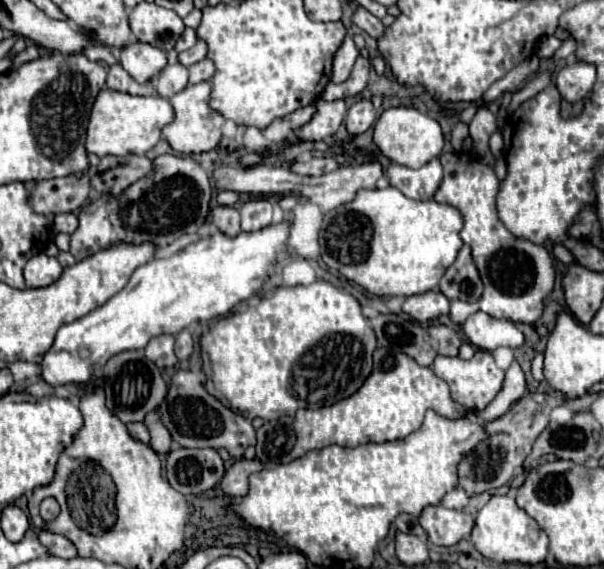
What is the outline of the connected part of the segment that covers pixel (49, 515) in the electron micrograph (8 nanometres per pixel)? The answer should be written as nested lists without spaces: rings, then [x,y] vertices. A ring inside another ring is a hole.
[[[44,499],[42,501],[42,505],[40,505],[40,515],[42,515],[42,519],[46,521],[46,523],[50,523],[50,521],[54,521],[56,517],[58,517],[58,511],[60,511],[60,507],[58,507],[58,503],[56,503],[56,499]]]

